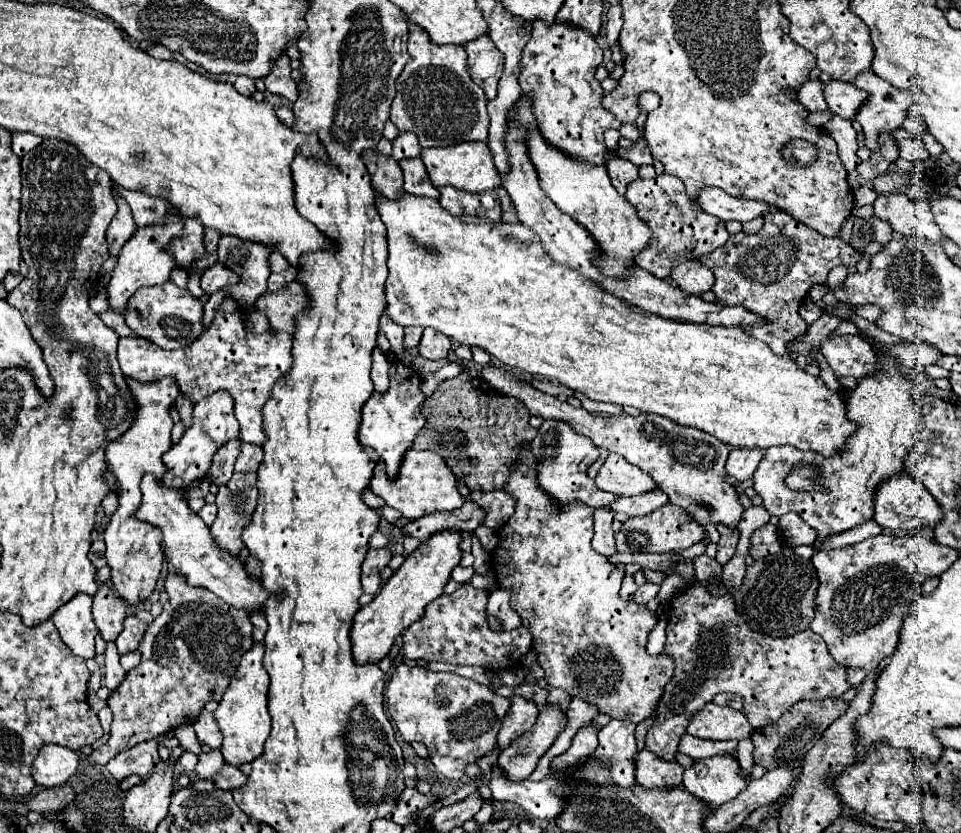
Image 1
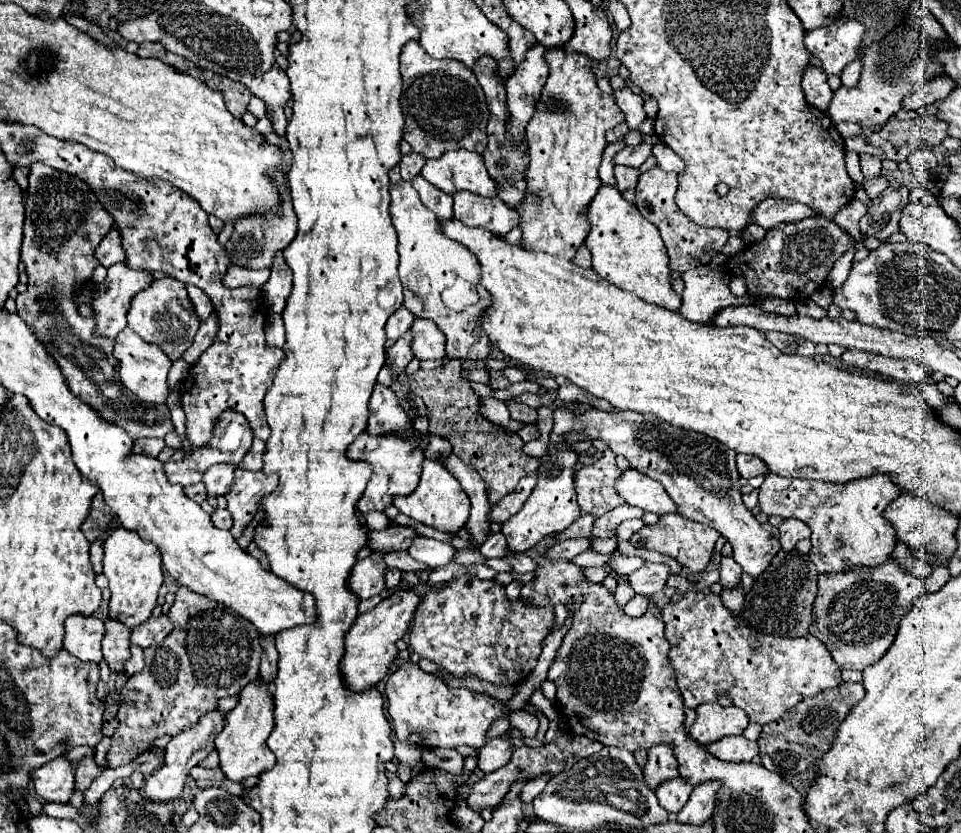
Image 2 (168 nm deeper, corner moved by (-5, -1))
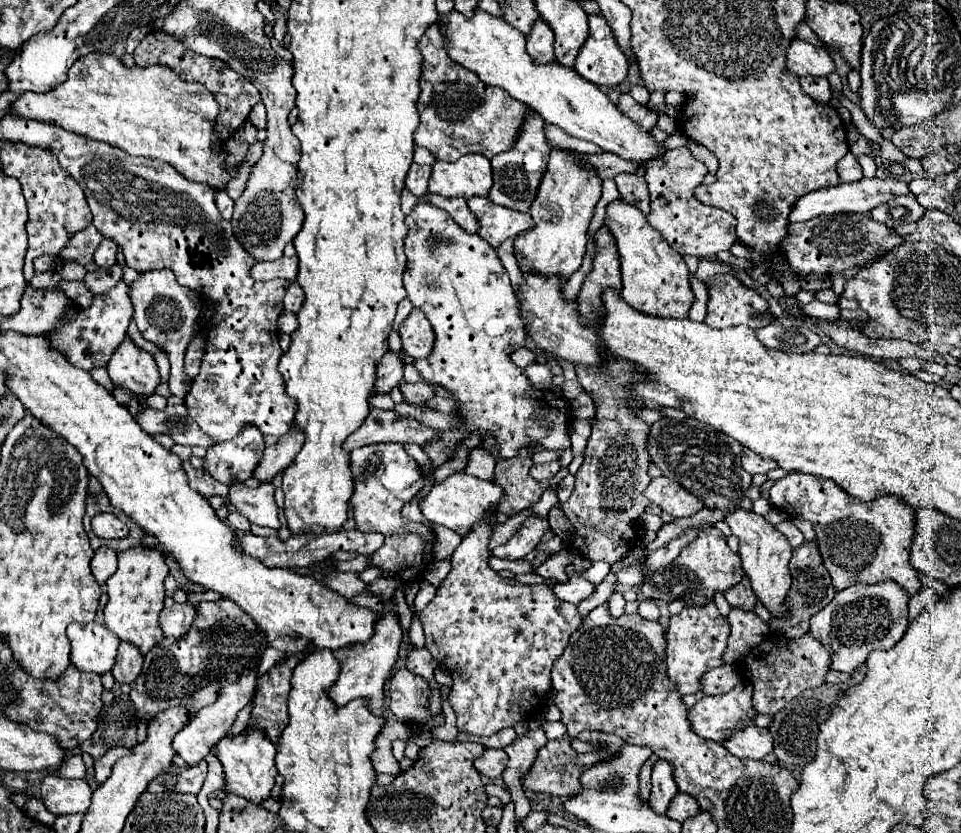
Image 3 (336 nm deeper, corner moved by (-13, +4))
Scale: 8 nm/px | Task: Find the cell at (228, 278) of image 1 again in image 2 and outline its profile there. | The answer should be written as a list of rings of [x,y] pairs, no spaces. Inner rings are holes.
[[[230,266],[226,276],[224,276],[224,284],[230,288],[238,288],[238,286],[262,286],[266,284],[266,280],[270,278],[270,268],[266,270],[246,270],[240,266]]]

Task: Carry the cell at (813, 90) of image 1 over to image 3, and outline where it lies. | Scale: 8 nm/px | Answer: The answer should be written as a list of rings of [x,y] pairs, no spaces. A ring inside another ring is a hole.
[[[794,39],[788,47],[786,67],[796,73],[798,77],[814,75],[814,77],[828,77],[836,71],[832,57],[826,53],[824,47],[812,47],[800,39]]]

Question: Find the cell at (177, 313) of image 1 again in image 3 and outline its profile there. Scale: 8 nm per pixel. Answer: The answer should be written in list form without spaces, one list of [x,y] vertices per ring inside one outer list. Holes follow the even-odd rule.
[[[154,269],[144,273],[138,281],[132,283],[132,303],[134,303],[134,321],[142,337],[168,353],[172,365],[168,385],[172,395],[186,397],[186,393],[190,391],[190,379],[184,373],[184,355],[188,343],[198,331],[196,319],[202,307],[202,295],[190,287],[180,285],[170,269]]]

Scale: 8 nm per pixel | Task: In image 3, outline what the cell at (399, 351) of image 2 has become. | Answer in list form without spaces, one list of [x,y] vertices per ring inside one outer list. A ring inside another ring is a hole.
[[[388,351],[376,369],[376,385],[374,385],[374,393],[390,393],[392,387],[402,383],[404,377],[404,361],[402,361],[404,353],[394,353]]]

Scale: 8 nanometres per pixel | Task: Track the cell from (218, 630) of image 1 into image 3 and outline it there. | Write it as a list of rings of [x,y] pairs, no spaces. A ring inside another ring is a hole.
[[[220,599],[196,605],[196,617],[188,633],[168,647],[154,647],[144,655],[144,669],[132,683],[130,699],[136,705],[136,717],[150,723],[156,713],[170,707],[188,707],[188,715],[196,715],[202,707],[218,699],[222,681],[238,681],[238,669],[254,667],[266,649],[264,637],[250,615],[234,601]]]

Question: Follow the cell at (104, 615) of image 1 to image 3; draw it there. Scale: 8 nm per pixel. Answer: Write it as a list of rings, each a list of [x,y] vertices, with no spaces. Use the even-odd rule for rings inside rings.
[[[122,641],[118,647],[116,663],[112,667],[114,679],[118,683],[132,683],[142,671],[142,659],[144,659],[144,655],[138,653],[138,647],[130,645],[128,641]]]

